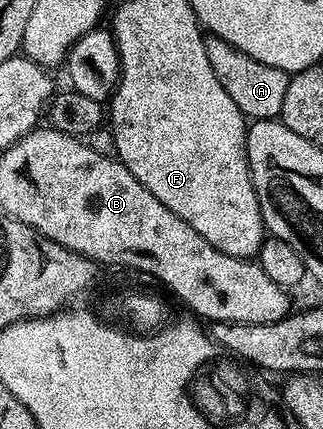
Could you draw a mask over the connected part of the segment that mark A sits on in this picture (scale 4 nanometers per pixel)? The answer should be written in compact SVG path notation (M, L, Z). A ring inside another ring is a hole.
M207 36L205 42L208 63L212 63L212 71L216 71L216 79L220 79L220 87L228 91L232 103L240 107L243 117L247 119L281 118L291 74L280 71L276 67L268 67L268 63L260 63L252 59L252 55L232 47L232 43L219 37Z

